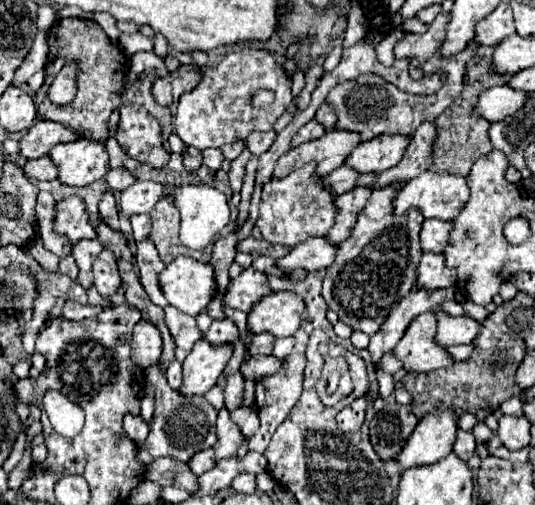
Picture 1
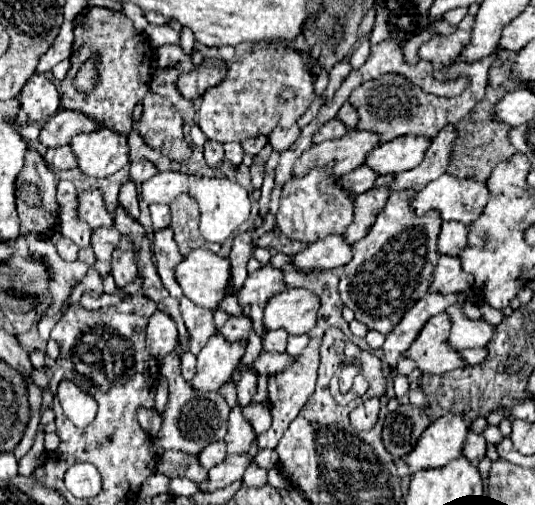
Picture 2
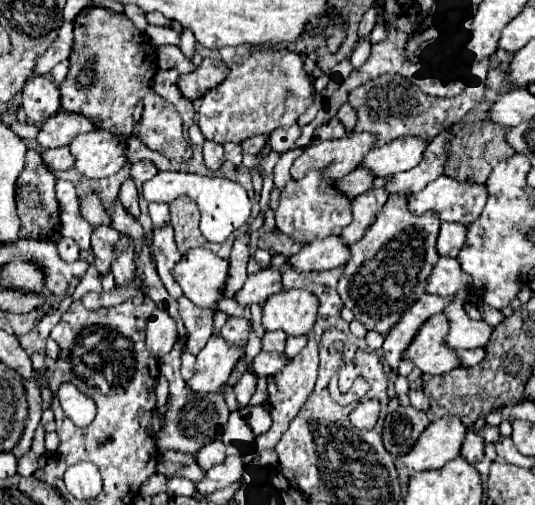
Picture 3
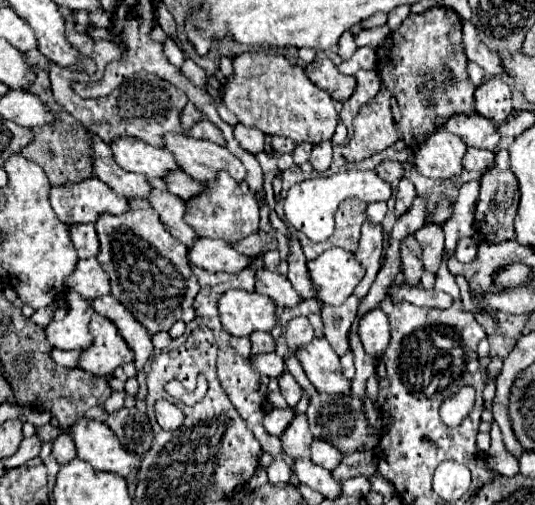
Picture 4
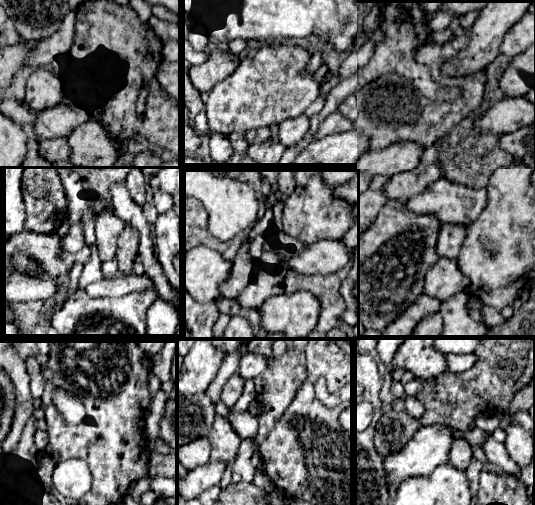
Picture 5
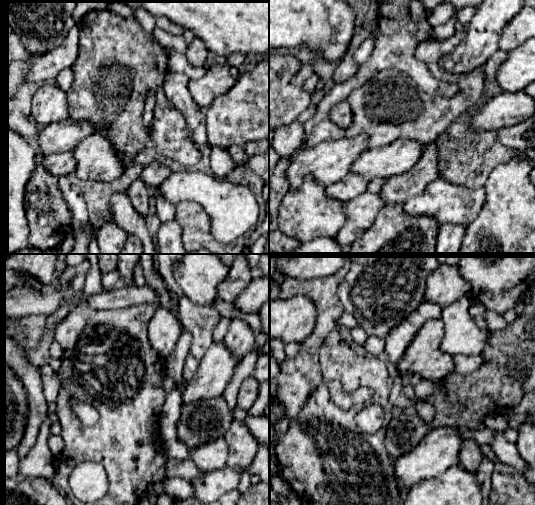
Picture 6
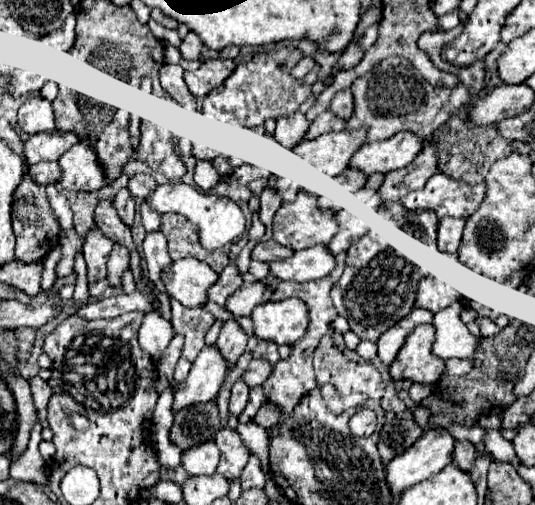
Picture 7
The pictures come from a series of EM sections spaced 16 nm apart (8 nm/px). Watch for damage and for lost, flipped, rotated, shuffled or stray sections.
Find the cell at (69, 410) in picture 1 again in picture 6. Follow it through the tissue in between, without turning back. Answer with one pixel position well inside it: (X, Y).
(89, 415)

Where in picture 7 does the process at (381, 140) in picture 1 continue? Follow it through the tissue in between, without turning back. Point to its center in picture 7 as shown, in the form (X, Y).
(398, 152)

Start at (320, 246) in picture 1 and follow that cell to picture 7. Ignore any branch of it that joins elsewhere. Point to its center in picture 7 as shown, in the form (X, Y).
(306, 266)

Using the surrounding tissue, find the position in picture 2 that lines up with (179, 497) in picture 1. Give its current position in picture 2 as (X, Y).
(189, 490)

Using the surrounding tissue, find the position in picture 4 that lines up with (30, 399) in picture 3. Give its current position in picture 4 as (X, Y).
(504, 399)

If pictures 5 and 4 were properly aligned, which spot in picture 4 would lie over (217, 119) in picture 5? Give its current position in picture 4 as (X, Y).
(325, 129)

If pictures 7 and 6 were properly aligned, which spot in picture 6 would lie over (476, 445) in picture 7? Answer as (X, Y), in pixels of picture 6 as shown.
(480, 447)

